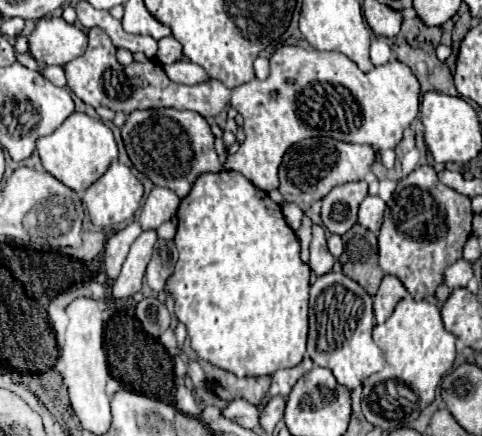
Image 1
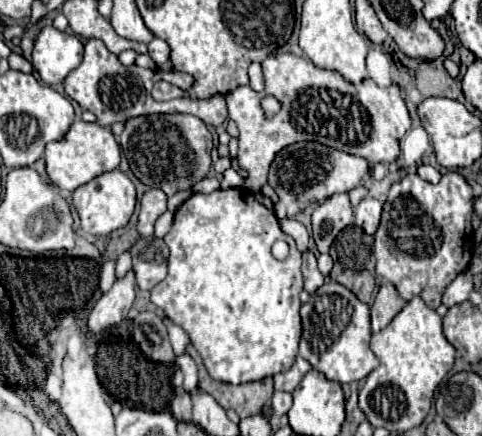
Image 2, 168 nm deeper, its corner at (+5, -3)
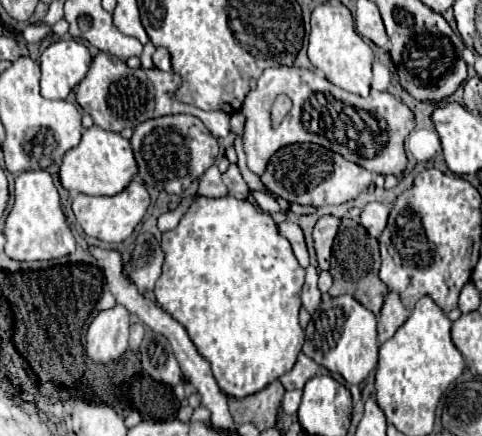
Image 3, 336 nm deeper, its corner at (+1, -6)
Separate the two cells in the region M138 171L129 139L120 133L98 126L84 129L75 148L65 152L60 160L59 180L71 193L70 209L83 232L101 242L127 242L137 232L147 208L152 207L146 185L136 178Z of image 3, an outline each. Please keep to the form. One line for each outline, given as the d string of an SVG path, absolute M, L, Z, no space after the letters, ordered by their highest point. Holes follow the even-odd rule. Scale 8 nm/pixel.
M94 125L84 129L78 146L63 155L60 160L59 180L71 196L76 193L114 196L136 178L137 171L130 140L123 138L120 133L103 130Z
M138 178L132 179L127 187L114 196L89 196L76 193L71 196L70 203L70 209L73 207L73 212L75 212L72 218L81 224L87 236L97 238L101 242L122 242L122 244L136 234L138 225L148 216L145 212L149 206L152 207L148 190Z

